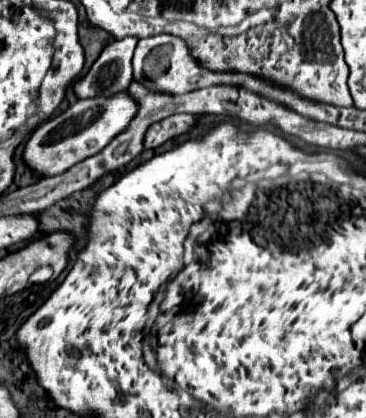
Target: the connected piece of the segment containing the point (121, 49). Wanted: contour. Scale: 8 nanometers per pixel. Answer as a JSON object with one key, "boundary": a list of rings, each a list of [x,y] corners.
{"boundary":[[[123,38],[123,40],[115,40],[109,46],[105,46],[101,56],[91,66],[91,70],[73,84],[75,96],[79,100],[83,100],[83,98],[95,98],[95,96],[113,96],[113,92],[127,90],[131,80],[133,80],[131,58],[133,58],[135,46],[137,46],[137,38]]]}

